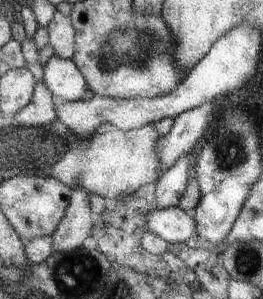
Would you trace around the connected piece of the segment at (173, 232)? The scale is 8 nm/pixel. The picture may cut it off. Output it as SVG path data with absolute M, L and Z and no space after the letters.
M179 206L168 209L156 209L146 215L148 231L152 231L170 243L185 242L198 235L195 218L191 212L182 210Z

